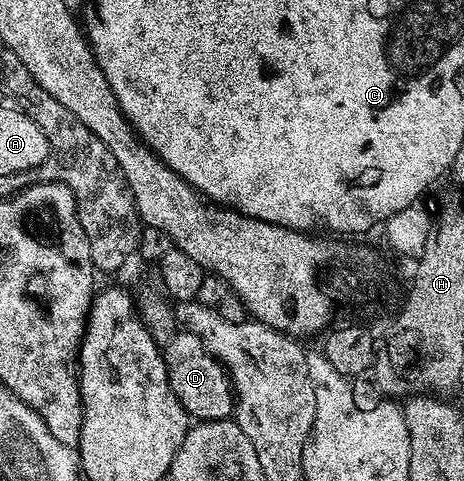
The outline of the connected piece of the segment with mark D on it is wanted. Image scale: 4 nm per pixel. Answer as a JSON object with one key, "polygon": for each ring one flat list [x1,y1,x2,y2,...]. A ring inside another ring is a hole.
{"polygon":[[186,330,176,331,175,336,162,349,162,353,173,394,187,411,188,417,196,421,225,420,235,412,233,385,223,365,208,352,197,334]]}

